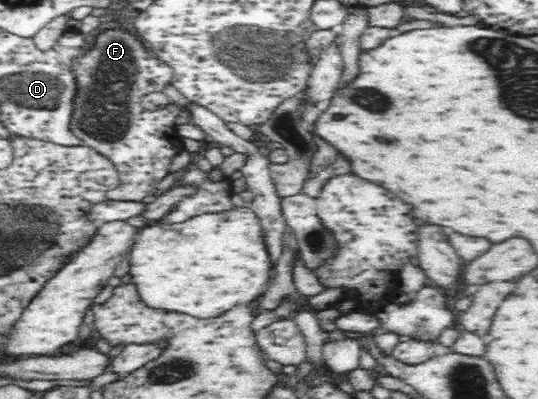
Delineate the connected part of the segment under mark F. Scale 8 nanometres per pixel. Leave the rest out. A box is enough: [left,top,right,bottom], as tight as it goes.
[70,28,184,180]

